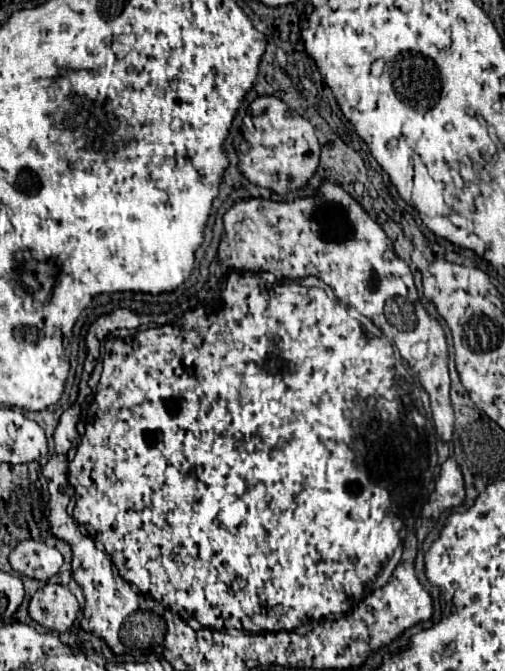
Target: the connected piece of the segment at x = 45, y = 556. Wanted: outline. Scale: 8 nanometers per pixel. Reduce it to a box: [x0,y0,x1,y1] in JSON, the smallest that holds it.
[9,541,63,581]

